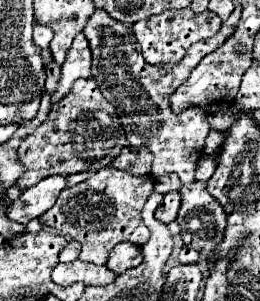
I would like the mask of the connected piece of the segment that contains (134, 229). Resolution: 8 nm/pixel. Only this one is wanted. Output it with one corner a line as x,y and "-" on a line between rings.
115,167
99,169
95,175
91,175
87,181
63,189
57,197
57,203
41,215
41,221
53,229
61,229
65,223
73,225
83,239
77,241
85,249
85,261
93,265
105,265
109,259
111,249
121,241
131,241
135,245
145,245
151,231
145,227
141,219
141,209
145,205
145,199
153,191
153,179
151,177
135,177
129,173
121,173

